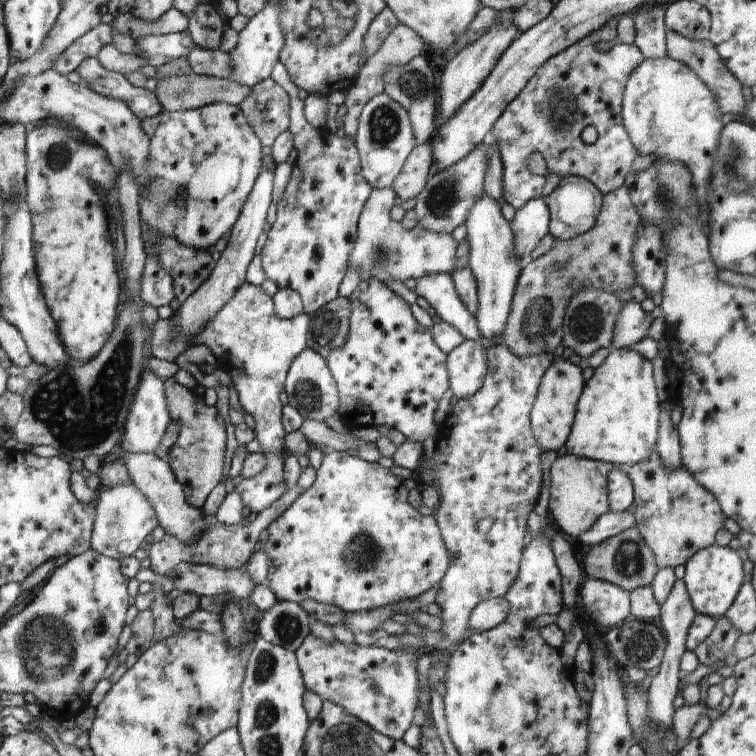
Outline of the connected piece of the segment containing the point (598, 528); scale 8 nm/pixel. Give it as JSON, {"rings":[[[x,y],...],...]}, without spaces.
{"rings":[[[608,510],[608,512],[604,513],[602,516],[599,516],[594,526],[592,526],[590,530],[584,531],[579,539],[580,542],[588,544],[588,546],[594,546],[634,526],[636,526],[636,524],[633,513],[627,510],[621,513]]]}

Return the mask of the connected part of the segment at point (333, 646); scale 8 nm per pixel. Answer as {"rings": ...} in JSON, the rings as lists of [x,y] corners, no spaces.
{"rings":[[[308,634],[295,652],[306,681],[306,691],[317,694],[325,703],[332,701],[347,713],[364,721],[380,734],[402,740],[414,722],[422,688],[418,671],[419,652],[410,649],[389,650],[378,646],[325,641]]]}

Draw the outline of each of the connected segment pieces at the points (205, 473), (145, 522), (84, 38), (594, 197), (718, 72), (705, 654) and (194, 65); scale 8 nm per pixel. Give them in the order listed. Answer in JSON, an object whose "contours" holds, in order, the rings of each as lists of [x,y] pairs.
{"contours":[[[[173,377],[163,382],[167,403],[170,405],[171,418],[182,426],[174,444],[169,450],[167,463],[171,465],[176,480],[183,485],[186,496],[192,506],[202,508],[206,496],[214,490],[214,486],[222,480],[224,470],[224,448],[226,448],[226,428],[224,418],[218,414],[215,406],[204,403],[202,394],[178,384]]],[[[133,484],[118,485],[112,488],[103,488],[96,497],[95,530],[91,532],[91,548],[102,556],[119,561],[132,556],[142,540],[158,526],[151,502],[144,493],[140,492]]],[[[100,23],[83,34],[60,54],[60,60],[54,68],[66,76],[76,70],[85,58],[96,57],[104,45],[114,44],[111,29],[110,24]]],[[[568,175],[561,178],[558,187],[548,196],[546,201],[551,216],[549,233],[558,241],[565,241],[585,233],[594,226],[597,214],[600,212],[603,194],[588,180],[578,175]]],[[[667,31],[667,56],[675,61],[680,61],[690,67],[700,77],[709,89],[714,93],[721,114],[736,115],[744,112],[746,103],[742,95],[742,85],[736,77],[726,68],[723,60],[716,52],[716,47],[707,38],[704,40],[692,40],[678,34]]],[[[724,615],[718,620],[718,625],[710,636],[694,650],[699,663],[704,666],[712,666],[712,664],[724,660],[726,656],[732,654],[734,643],[740,634]]],[[[196,45],[187,52],[185,59],[196,74],[227,78],[231,71],[229,53],[222,52],[219,48],[212,50]]]]}

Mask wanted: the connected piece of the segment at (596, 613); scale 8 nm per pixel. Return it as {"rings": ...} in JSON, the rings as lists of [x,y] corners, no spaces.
{"rings":[[[586,578],[580,593],[589,618],[598,625],[617,627],[631,614],[629,593],[615,584]]]}

